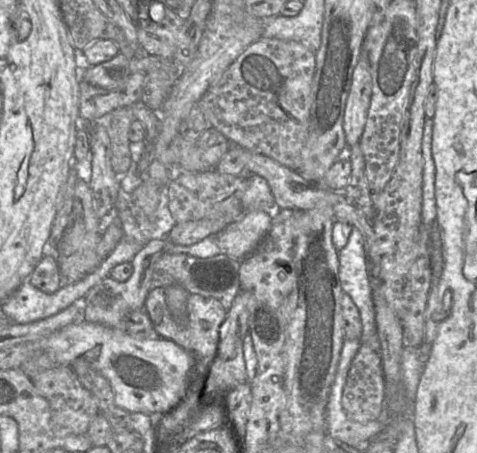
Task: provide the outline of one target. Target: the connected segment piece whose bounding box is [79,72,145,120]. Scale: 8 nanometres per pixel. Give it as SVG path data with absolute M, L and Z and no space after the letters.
M144 72L134 73L122 88L117 89L103 89L80 81L79 116L95 120L124 106L142 102L144 80Z

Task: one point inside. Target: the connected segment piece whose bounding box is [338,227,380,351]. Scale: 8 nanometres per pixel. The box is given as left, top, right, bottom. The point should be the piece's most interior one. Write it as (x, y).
(353, 264)

